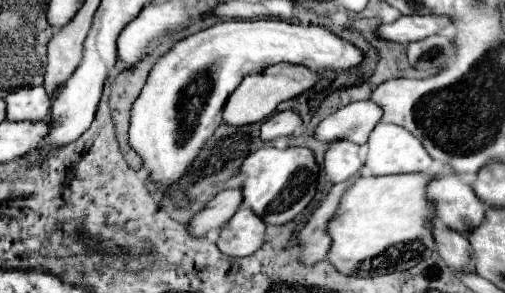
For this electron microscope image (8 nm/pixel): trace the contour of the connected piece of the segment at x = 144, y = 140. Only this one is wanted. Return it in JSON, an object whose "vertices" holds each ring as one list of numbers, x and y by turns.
{"vertices":[[225,20,207,30,191,34,179,40,165,56,161,56,153,70,149,72,147,84,143,86,139,98,131,108,131,124,129,124,129,144,141,158,141,170,145,178,159,190,163,198,171,200,171,188,177,184,197,160,201,148,215,132,215,128,223,122,221,112,231,96,231,92,241,84,243,76,263,72,273,64,301,64,309,70,349,70,357,68,363,62,363,52,351,44,349,40,339,38,331,30,317,24,291,24,283,20]]}

